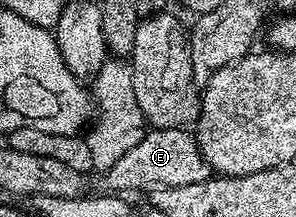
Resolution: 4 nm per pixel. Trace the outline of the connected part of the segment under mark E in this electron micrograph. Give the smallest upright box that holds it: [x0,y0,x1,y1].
[102,127,210,193]

